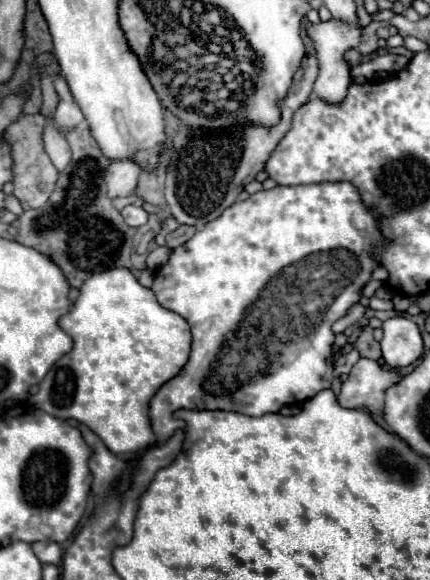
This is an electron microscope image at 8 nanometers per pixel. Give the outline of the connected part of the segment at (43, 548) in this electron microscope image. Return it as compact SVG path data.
M35 542L31 544L35 556L41 564L59 564L61 562L61 548L55 542Z

